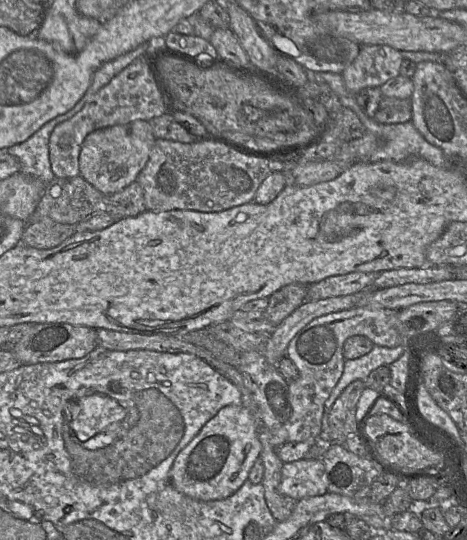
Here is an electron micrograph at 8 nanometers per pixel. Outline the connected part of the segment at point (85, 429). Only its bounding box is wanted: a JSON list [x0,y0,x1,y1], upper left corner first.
[71,393,126,442]

